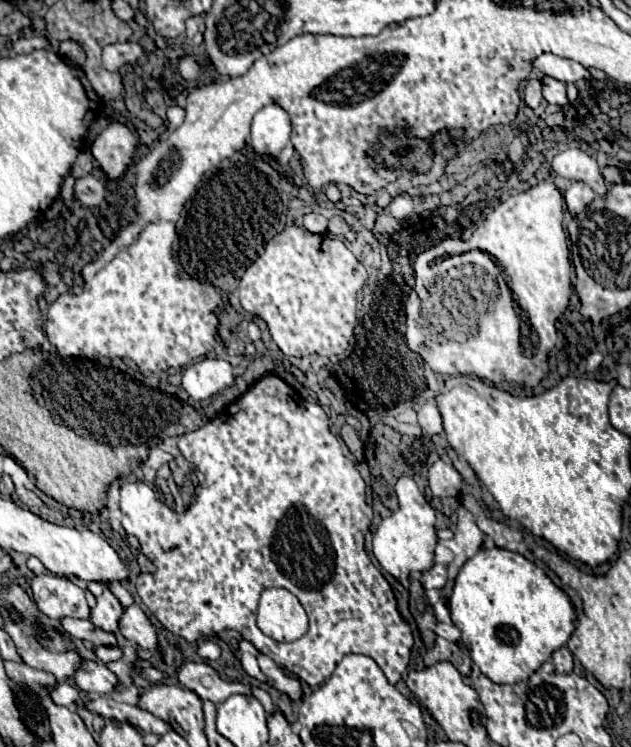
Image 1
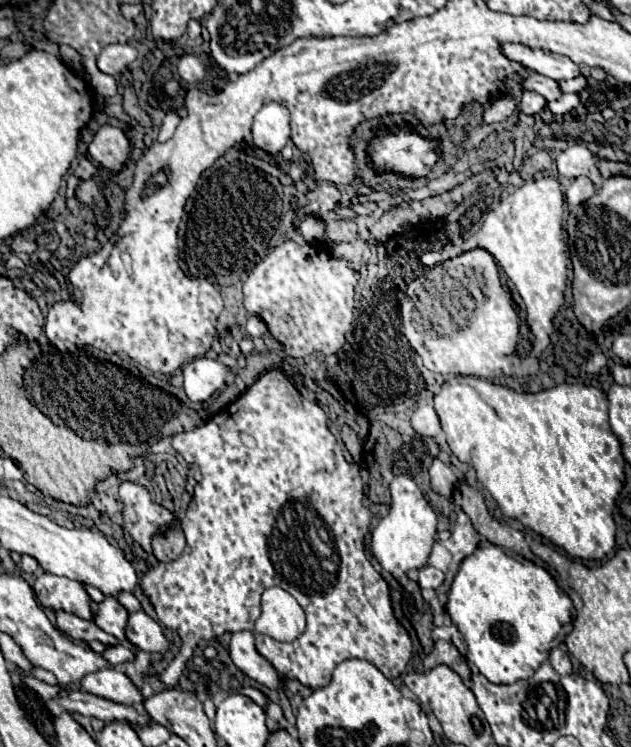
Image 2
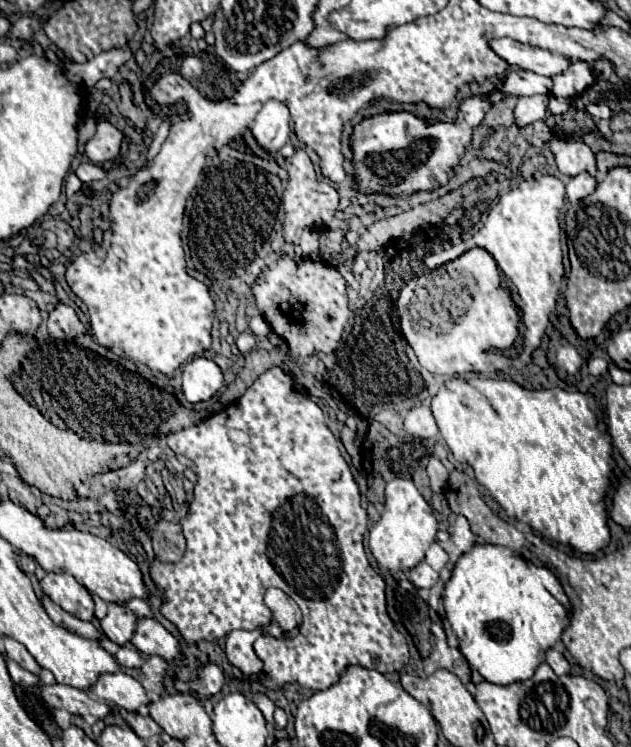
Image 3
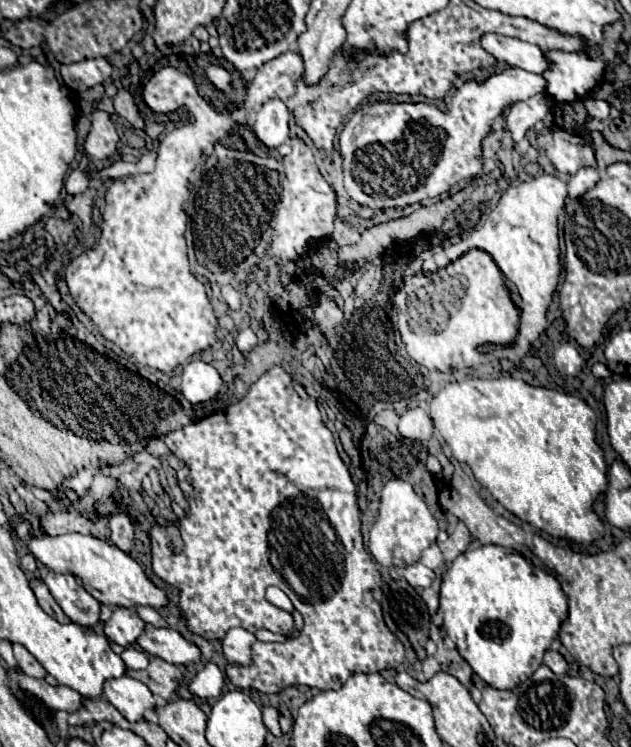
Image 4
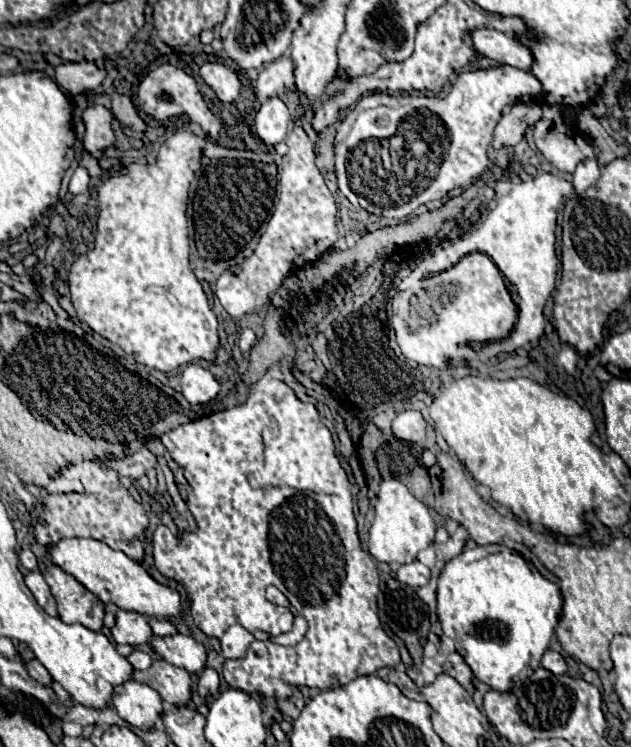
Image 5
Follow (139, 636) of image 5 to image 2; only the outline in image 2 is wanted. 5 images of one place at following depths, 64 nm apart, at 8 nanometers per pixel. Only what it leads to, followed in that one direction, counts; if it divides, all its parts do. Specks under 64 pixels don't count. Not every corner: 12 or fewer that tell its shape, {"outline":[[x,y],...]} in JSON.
{"outline":[[104,596],[96,626],[124,640],[128,610],[114,596]]}

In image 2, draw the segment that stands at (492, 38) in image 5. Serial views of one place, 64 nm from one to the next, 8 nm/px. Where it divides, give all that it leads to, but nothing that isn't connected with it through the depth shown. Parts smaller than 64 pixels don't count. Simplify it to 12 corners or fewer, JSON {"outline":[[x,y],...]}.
{"outline":[[504,44],[502,52],[552,80],[580,76],[570,58]]}

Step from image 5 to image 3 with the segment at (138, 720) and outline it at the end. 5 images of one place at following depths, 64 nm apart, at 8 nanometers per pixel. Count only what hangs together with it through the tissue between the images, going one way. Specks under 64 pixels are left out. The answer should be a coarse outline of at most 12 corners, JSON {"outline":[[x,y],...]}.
{"outline":[[124,672],[100,676],[90,692],[136,712],[150,704],[142,684]]}

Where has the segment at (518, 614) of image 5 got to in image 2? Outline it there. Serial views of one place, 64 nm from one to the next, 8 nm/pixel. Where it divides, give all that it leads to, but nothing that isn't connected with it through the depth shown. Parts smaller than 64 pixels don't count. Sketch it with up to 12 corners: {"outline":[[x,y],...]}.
{"outline":[[494,544],[464,558],[446,612],[492,684],[532,678],[572,600]]}

